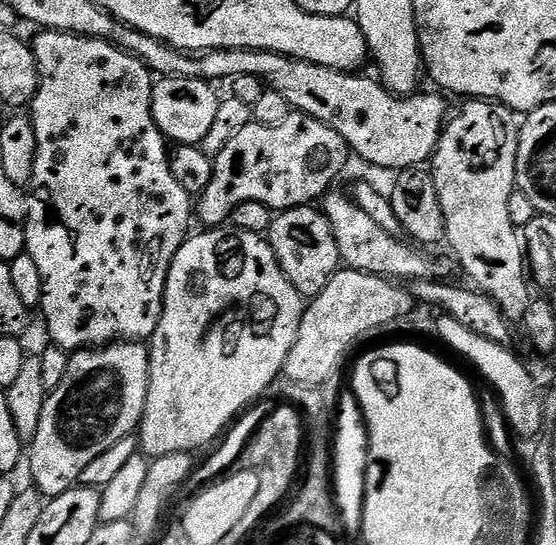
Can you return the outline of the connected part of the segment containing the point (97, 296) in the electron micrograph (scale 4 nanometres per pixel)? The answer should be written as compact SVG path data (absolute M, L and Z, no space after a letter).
M45 30L37 35L36 42L33 41L31 47L36 54L40 83L30 107L30 117L34 124L34 132L38 136L38 156L34 162L34 176L28 198L26 253L34 260L34 264L38 264L38 272L42 276L44 295L39 309L44 310L44 322L48 325L48 334L62 349L68 350L67 352L99 348L121 340L151 339L162 316L164 289L170 264L178 248L184 243L184 239L189 237L188 221L194 218L193 199L184 191L182 184L174 180L170 172L168 163L170 150L152 115L154 75L133 54L118 49L105 38L87 38L81 34L68 34L64 30Z

